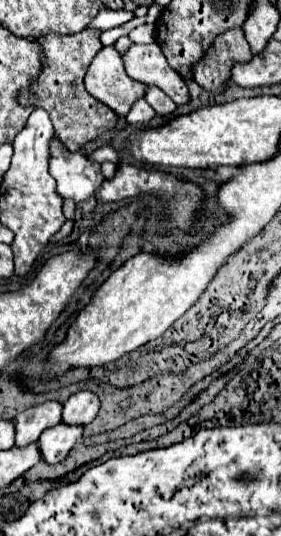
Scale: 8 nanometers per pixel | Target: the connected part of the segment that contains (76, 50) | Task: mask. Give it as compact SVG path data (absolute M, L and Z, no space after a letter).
M85 29L77 35L41 35L35 41L41 45L41 75L29 87L19 91L17 103L23 107L41 107L51 115L55 125L55 137L69 149L77 153L85 143L97 139L105 131L117 125L117 113L111 111L107 105L91 97L83 87L83 75L95 55L101 51L99 29Z

